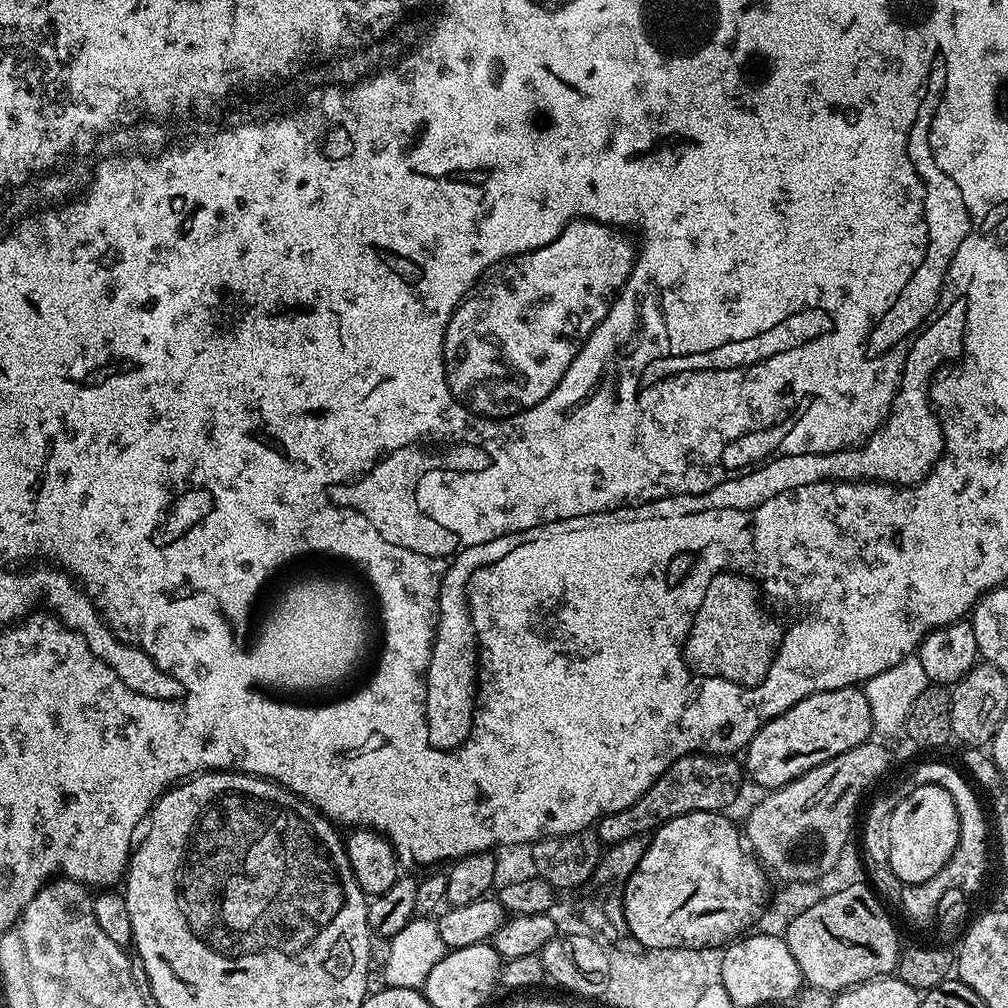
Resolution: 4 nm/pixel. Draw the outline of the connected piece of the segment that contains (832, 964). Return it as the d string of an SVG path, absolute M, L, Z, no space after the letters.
M863 882L822 898L798 915L786 930L783 938L790 946L790 954L794 954L794 962L798 962L801 977L808 984L835 994L845 992L848 988L857 988L867 980L876 980L879 976L891 976L895 973L902 943L900 944L899 938L896 937L896 928L892 925L887 910L876 901L875 894L867 886L868 884Z

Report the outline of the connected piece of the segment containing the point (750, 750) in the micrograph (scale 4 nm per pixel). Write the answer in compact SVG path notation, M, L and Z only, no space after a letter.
M853 686L810 694L806 698L802 698L802 702L790 706L790 710L778 714L772 720L767 720L754 734L754 738L748 743L746 749L746 755L748 755L746 772L747 775L749 772L753 782L761 784L764 790L781 788L789 784L794 778L806 774L814 766L824 764L830 758L865 743L872 735L870 702L866 702L863 691L859 687Z

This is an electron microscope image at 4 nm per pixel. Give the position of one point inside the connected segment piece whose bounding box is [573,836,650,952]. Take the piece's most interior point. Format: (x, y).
(600, 909)

